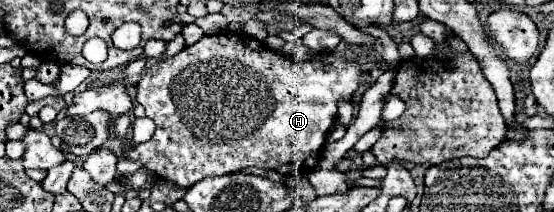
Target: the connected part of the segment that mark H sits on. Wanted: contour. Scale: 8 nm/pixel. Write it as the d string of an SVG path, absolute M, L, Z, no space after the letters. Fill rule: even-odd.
M224 32L224 34L212 34L212 36L204 36L202 40L198 40L192 46L186 46L182 52L178 52L176 56L156 62L148 68L148 72L142 76L142 80L136 84L136 100L146 108L146 116L152 118L156 122L156 132L152 134L152 138L144 144L136 144L130 146L130 152L126 152L128 158L132 160L140 160L142 166L146 166L148 170L156 172L160 178L170 180L182 188L190 188L192 184L196 184L202 178L208 176L222 176L222 174L232 174L238 172L240 168L246 166L256 166L256 168L266 168L266 170L276 170L280 174L290 174L290 164L306 164L306 168L314 168L320 156L320 148L326 142L326 132L328 128L334 124L334 114L336 114L336 106L340 100L352 100L354 92L360 86L360 74L362 68L358 62L350 62L342 56L338 56L336 52L330 54L314 54L308 62L292 62L290 58L266 48L262 42L238 34L238 32Z

